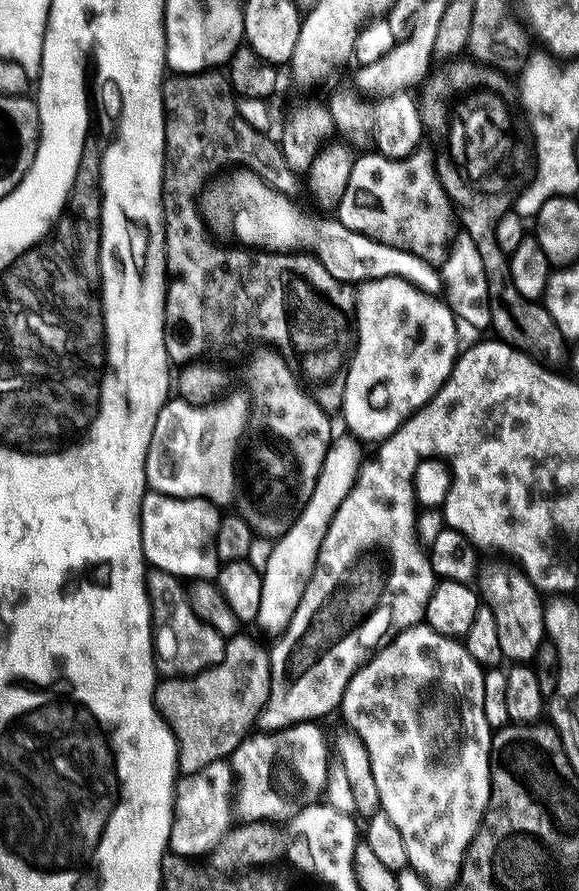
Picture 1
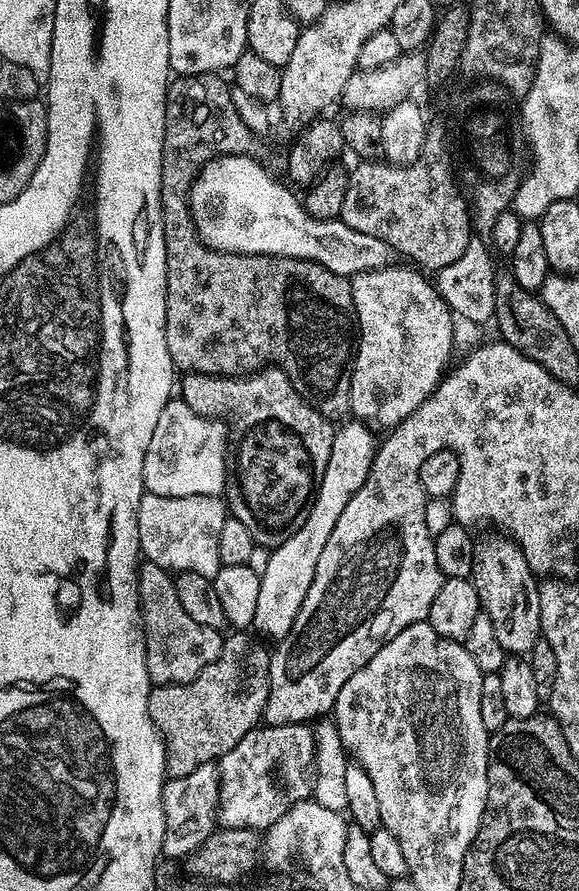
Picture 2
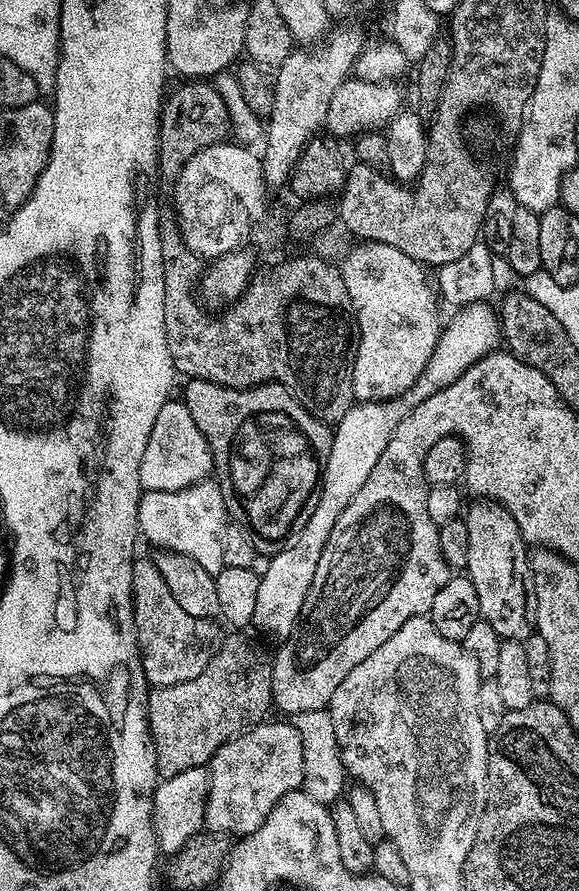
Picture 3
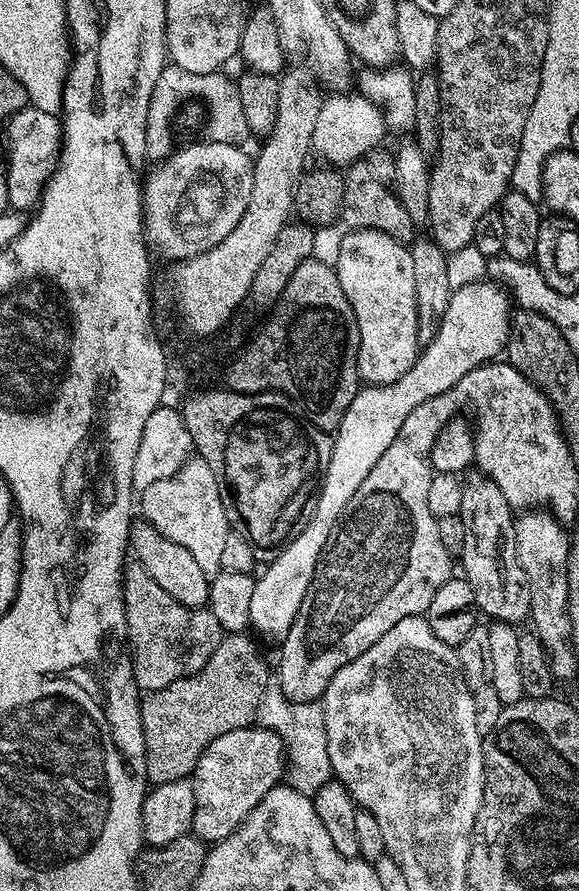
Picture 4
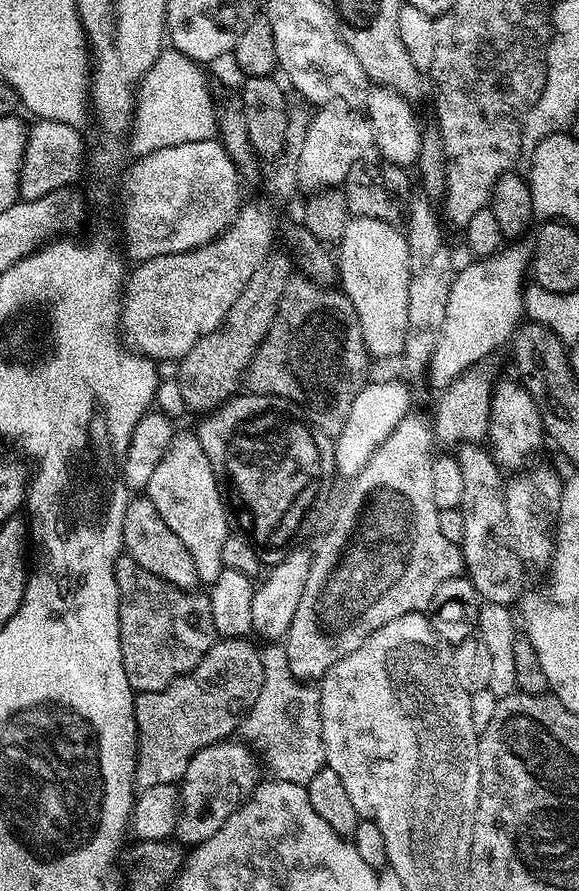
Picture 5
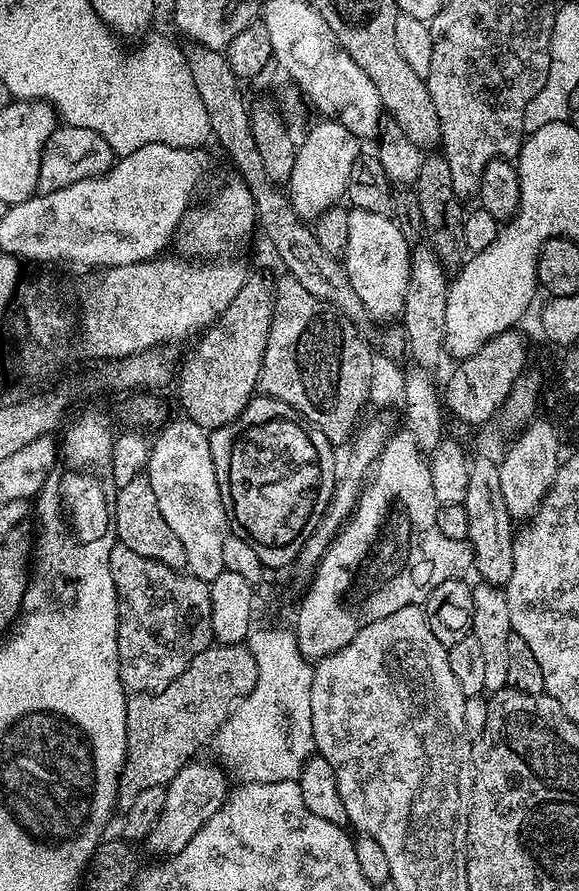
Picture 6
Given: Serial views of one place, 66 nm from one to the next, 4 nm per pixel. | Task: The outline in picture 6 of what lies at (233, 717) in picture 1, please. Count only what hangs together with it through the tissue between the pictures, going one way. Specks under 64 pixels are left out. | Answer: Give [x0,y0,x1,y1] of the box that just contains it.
[119,643,258,810]

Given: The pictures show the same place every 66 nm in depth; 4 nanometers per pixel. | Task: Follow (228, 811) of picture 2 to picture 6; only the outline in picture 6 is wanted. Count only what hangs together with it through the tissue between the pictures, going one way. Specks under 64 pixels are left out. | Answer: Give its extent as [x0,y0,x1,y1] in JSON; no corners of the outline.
[146,758,230,858]

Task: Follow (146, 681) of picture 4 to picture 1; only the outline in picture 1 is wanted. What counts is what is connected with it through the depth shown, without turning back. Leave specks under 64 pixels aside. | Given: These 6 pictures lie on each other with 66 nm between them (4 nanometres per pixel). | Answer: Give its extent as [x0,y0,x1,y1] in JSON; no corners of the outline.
[146,568,225,678]

